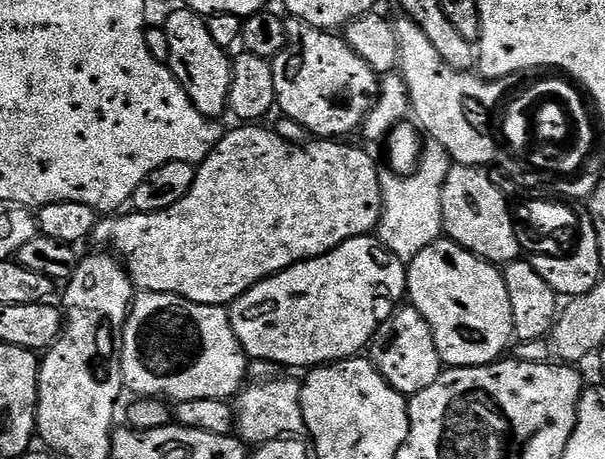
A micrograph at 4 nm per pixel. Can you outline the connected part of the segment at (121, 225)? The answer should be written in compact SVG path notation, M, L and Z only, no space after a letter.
M237 125L234 131L226 130L221 139L215 145L215 149L197 167L197 176L183 201L171 205L171 209L159 213L126 213L116 217L105 217L98 222L93 231L92 242L102 243L102 248L108 249L125 264L125 272L133 282L138 292L154 291L155 293L167 293L178 295L187 301L195 301L199 305L211 305L212 307L225 307L232 305L240 295L247 293L256 285L288 267L294 267L305 259L314 259L333 251L343 241L354 239L360 235L368 235L376 232L378 223L381 222L381 174L379 166L361 147L348 147L348 142L334 141L331 139L314 138L313 143L292 143L281 135L261 127L265 125Z

